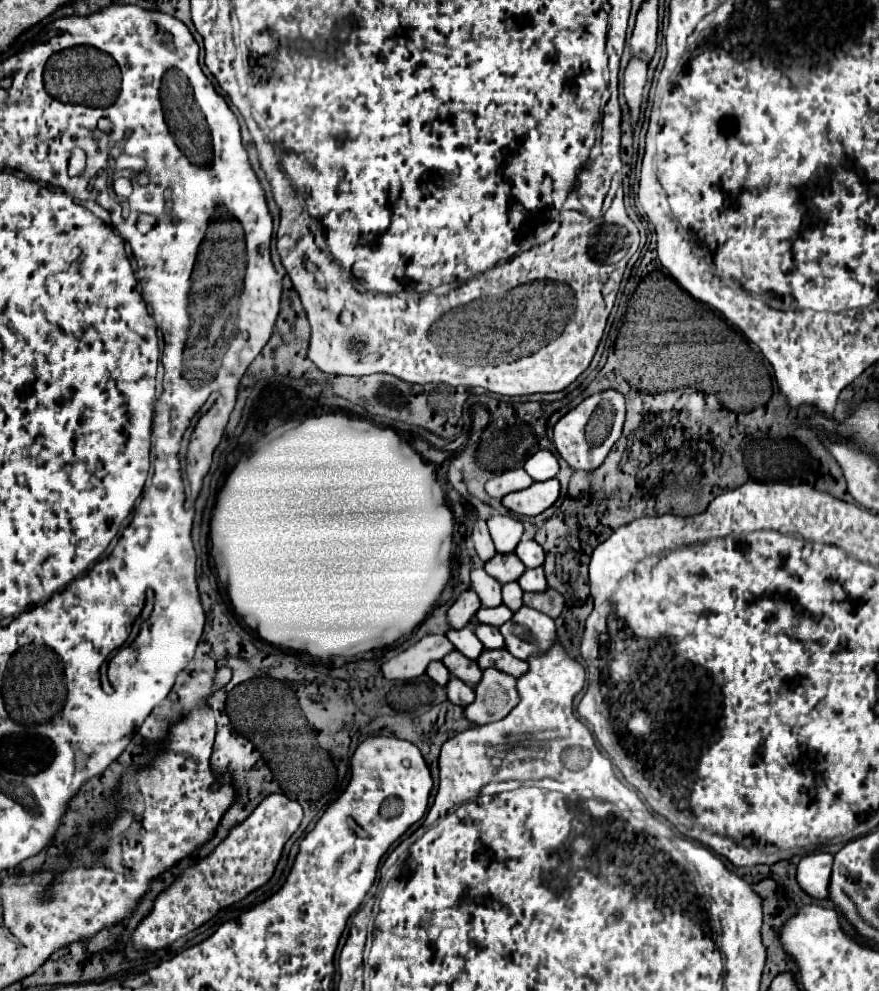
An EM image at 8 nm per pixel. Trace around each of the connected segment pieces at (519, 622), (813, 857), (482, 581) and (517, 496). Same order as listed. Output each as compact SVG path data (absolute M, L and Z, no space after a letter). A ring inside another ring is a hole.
M521 606L511 620L501 624L499 632L505 638L505 648L521 660L527 660L535 650L547 650L557 638L553 618L527 606Z
M827 852L807 854L797 866L797 884L811 898L827 898L827 876L831 874L833 856Z
M473 568L471 570L471 588L477 592L483 606L493 608L493 606L503 604L501 584L495 578L487 576L487 572L483 568Z
M551 478L545 482L533 482L529 488L511 492L501 498L501 504L515 512L525 516L537 516L543 510L547 510L559 496L559 480Z

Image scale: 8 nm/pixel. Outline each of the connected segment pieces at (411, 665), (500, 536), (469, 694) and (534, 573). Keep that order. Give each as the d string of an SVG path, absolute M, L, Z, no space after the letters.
M427 634L407 650L395 654L381 666L381 672L389 680L417 678L425 672L431 660L441 660L455 646L443 634Z
M493 514L487 520L491 540L501 554L509 554L515 550L515 544L519 542L523 534L523 524L513 518L513 516L503 516L503 514Z
M449 678L447 686L445 686L445 692L447 692L447 698L453 702L453 704L459 704L459 706L467 706L473 702L475 694L473 690L469 690L463 682L459 682L457 678Z
M527 568L517 582L525 592L543 592L543 588L547 588L543 568Z

